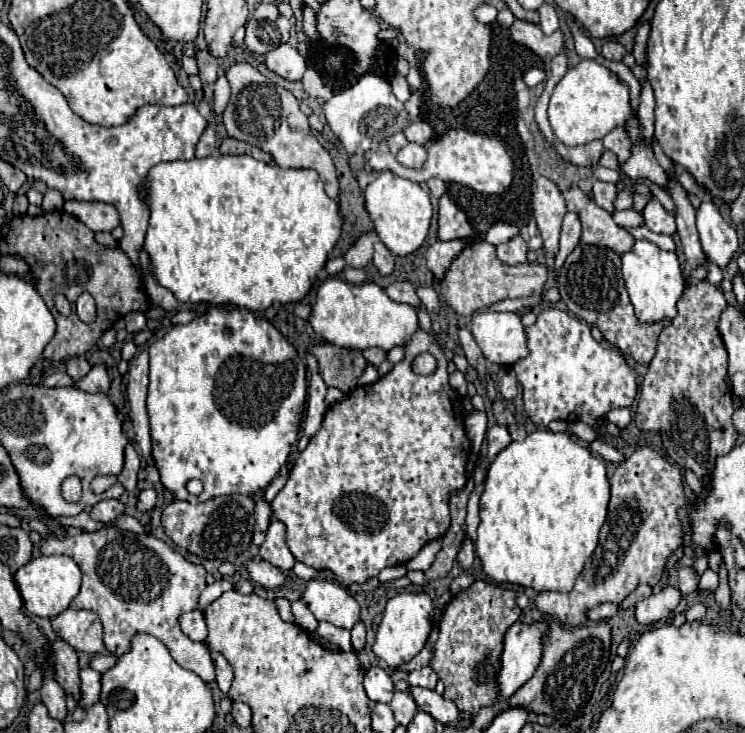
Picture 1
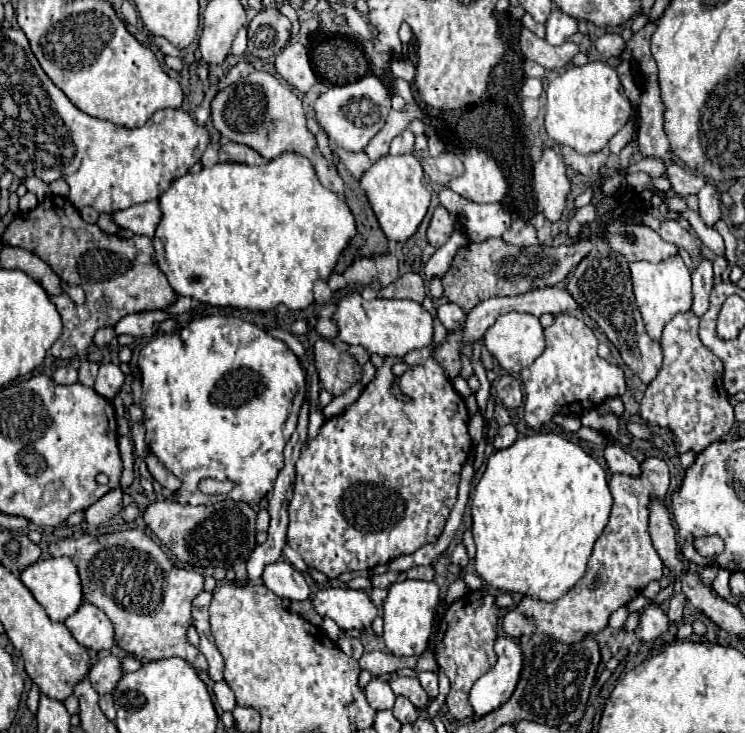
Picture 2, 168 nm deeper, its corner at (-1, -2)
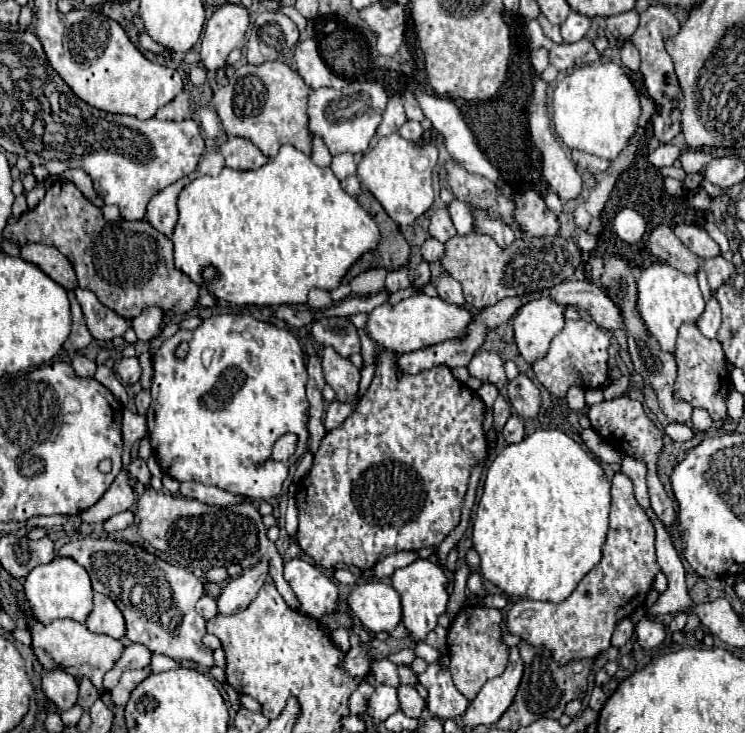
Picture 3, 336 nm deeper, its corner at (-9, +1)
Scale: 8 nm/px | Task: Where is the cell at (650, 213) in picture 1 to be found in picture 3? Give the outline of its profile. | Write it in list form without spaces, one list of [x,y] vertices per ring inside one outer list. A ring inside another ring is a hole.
[[[677,225],[673,231],[695,255],[699,255],[703,259],[719,255],[719,245],[707,235],[707,231],[703,227],[697,227],[697,225]]]

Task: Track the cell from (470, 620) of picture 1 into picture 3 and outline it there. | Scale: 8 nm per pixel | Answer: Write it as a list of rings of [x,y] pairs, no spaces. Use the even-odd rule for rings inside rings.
[[[483,605],[475,607],[463,607],[457,617],[449,625],[447,633],[447,647],[449,647],[449,669],[455,687],[461,695],[465,695],[469,701],[475,699],[481,685],[487,679],[493,679],[495,675],[501,675],[505,671],[505,665],[509,661],[509,647],[503,643],[503,631],[501,631],[503,615],[499,609],[489,609]]]

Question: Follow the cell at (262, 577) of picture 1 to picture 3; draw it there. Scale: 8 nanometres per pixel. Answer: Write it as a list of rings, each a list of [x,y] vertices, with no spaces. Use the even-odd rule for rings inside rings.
[[[291,559],[283,567],[283,577],[295,591],[297,599],[301,601],[303,605],[301,611],[305,615],[319,619],[325,613],[335,611],[339,589],[311,563],[301,559]]]

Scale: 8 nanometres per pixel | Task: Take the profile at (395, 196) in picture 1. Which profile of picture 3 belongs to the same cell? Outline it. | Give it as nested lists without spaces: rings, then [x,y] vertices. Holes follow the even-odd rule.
[[[397,133],[381,139],[371,151],[365,153],[363,161],[357,167],[357,175],[365,189],[369,189],[377,201],[383,205],[387,215],[401,227],[411,225],[417,217],[421,217],[435,199],[431,173],[437,161],[437,147],[425,143],[411,143]]]

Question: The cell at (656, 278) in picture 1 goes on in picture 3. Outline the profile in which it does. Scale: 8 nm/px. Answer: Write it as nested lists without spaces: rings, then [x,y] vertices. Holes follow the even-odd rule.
[[[653,263],[647,269],[641,271],[641,277],[637,281],[639,297],[637,297],[637,309],[645,321],[645,327],[649,333],[659,341],[661,349],[673,353],[675,349],[675,339],[677,339],[677,329],[681,323],[695,323],[697,317],[705,309],[705,299],[699,291],[697,277],[691,273],[683,273],[679,269],[673,269],[667,263]]]

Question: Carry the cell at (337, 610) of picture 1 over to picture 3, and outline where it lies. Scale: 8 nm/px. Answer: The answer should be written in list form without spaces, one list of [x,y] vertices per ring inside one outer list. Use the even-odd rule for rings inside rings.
[[[363,581],[347,597],[347,605],[371,633],[391,631],[401,621],[399,593],[383,581]]]

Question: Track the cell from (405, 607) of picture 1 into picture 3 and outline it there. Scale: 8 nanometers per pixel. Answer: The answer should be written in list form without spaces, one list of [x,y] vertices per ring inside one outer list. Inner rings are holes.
[[[417,559],[415,563],[397,569],[391,577],[393,589],[401,595],[401,607],[403,607],[403,617],[401,623],[407,629],[407,635],[411,637],[413,643],[425,641],[427,635],[437,627],[439,615],[447,609],[449,595],[447,595],[447,577],[443,569],[427,559]]]

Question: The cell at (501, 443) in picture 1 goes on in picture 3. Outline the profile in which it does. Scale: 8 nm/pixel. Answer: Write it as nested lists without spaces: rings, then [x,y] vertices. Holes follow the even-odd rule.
[[[511,415],[509,421],[503,427],[503,437],[507,443],[519,443],[523,439],[525,431],[523,431],[523,423],[519,421],[517,415]]]

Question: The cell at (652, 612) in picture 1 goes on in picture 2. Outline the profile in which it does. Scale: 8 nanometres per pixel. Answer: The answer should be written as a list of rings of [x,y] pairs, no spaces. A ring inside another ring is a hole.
[[[639,594],[635,600],[631,600],[631,602],[627,604],[627,608],[629,608],[631,612],[641,610],[641,622],[639,622],[639,626],[637,626],[637,630],[635,630],[635,634],[637,634],[637,638],[639,638],[641,642],[653,642],[653,640],[657,640],[663,632],[667,632],[667,628],[669,628],[667,614],[665,614],[659,606],[651,604],[645,596]]]

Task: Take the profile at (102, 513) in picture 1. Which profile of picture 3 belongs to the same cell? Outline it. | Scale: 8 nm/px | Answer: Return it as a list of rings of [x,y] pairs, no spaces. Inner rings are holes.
[[[123,461],[121,473],[113,481],[113,485],[105,491],[105,495],[93,507],[79,513],[79,517],[85,523],[105,523],[109,517],[113,517],[121,511],[127,511],[135,503],[135,495],[133,495],[133,489],[129,485],[127,463],[129,461]]]

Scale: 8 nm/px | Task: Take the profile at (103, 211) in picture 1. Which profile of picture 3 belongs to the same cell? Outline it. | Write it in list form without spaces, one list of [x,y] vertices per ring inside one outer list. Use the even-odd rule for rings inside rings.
[[[187,176],[175,181],[173,185],[165,187],[163,191],[159,191],[157,195],[153,195],[147,203],[147,211],[145,211],[145,219],[151,227],[155,227],[159,233],[171,237],[173,235],[173,227],[177,223],[177,195],[189,183]]]

